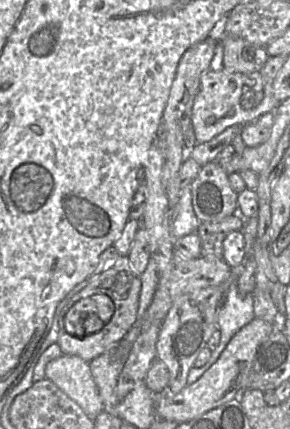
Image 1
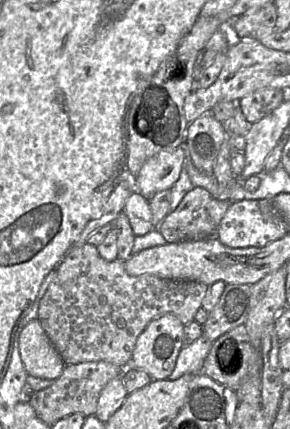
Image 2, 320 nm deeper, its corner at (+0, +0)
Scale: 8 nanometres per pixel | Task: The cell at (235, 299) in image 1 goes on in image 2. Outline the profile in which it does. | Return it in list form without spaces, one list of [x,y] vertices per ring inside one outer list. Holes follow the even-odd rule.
[[[202,335],[192,343],[185,344],[178,355],[175,368],[168,379],[176,380],[185,374],[202,372],[202,367],[210,351],[212,342]]]

